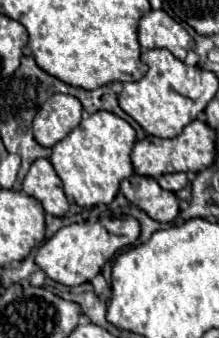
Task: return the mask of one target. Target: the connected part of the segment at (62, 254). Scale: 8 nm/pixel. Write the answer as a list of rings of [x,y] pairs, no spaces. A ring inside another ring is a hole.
[[[132,216],[124,218],[100,218],[98,222],[82,222],[82,224],[70,224],[62,226],[50,240],[46,240],[38,254],[36,264],[54,280],[66,286],[80,286],[84,282],[90,282],[102,266],[124,246],[136,242],[140,236],[140,224]]]

